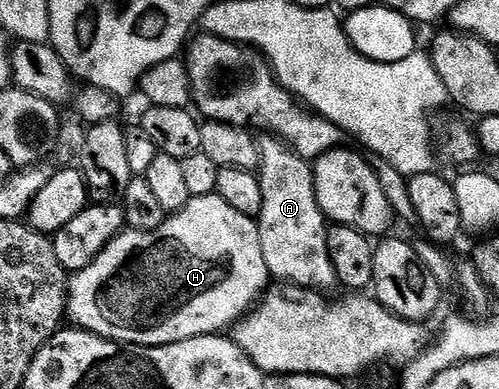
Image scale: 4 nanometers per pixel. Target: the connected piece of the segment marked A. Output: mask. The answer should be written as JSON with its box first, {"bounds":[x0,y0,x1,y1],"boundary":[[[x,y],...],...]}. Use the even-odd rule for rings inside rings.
{"bounds":[258,137,337,293],"boundary":[[[264,137],[258,143],[260,165],[258,178],[262,191],[262,209],[258,216],[262,257],[266,257],[266,269],[273,280],[293,287],[307,287],[313,291],[328,293],[337,286],[334,265],[330,265],[330,253],[326,249],[329,224],[316,196],[316,176],[314,167],[307,159],[297,155],[291,147],[275,137]]]}

